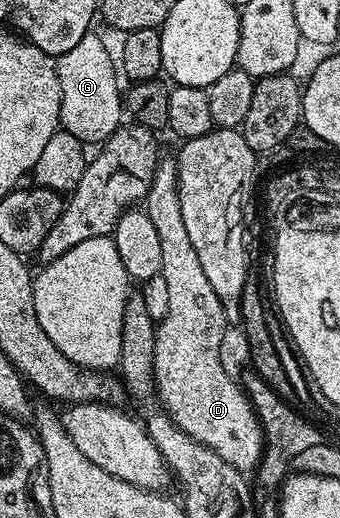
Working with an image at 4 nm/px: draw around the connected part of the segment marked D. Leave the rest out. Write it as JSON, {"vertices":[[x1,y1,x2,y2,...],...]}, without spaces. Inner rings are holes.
{"vertices":[[167,157,160,158,159,164,155,166,153,173,153,181,149,185,149,193,145,200,145,210,149,221,153,221,153,229,157,229,157,241,161,241,161,265,160,272,165,277,165,286,169,289,169,313,165,313,165,317,158,320,155,329,155,360,153,361,153,369,155,370,155,394,158,402,163,402,162,410,170,415,171,419,176,423,182,431,189,437,193,437,193,441,197,441,201,445,205,445,209,449,213,449,213,453,217,453,229,465,233,465,238,471,244,473,254,472,260,463,263,456,264,435,262,425,255,414,251,403,247,398,247,392,238,382,231,380,229,372,223,368,223,335,222,331,229,327,225,313,221,309,221,301,217,297,217,293,213,293,213,285,209,285,209,281,205,277,205,272,201,270,201,260,197,258,196,251,193,250,191,238,189,238,188,231,185,230,185,221,181,214,181,197,179,196,179,186,177,185,177,162,174,158,167,159]]}

